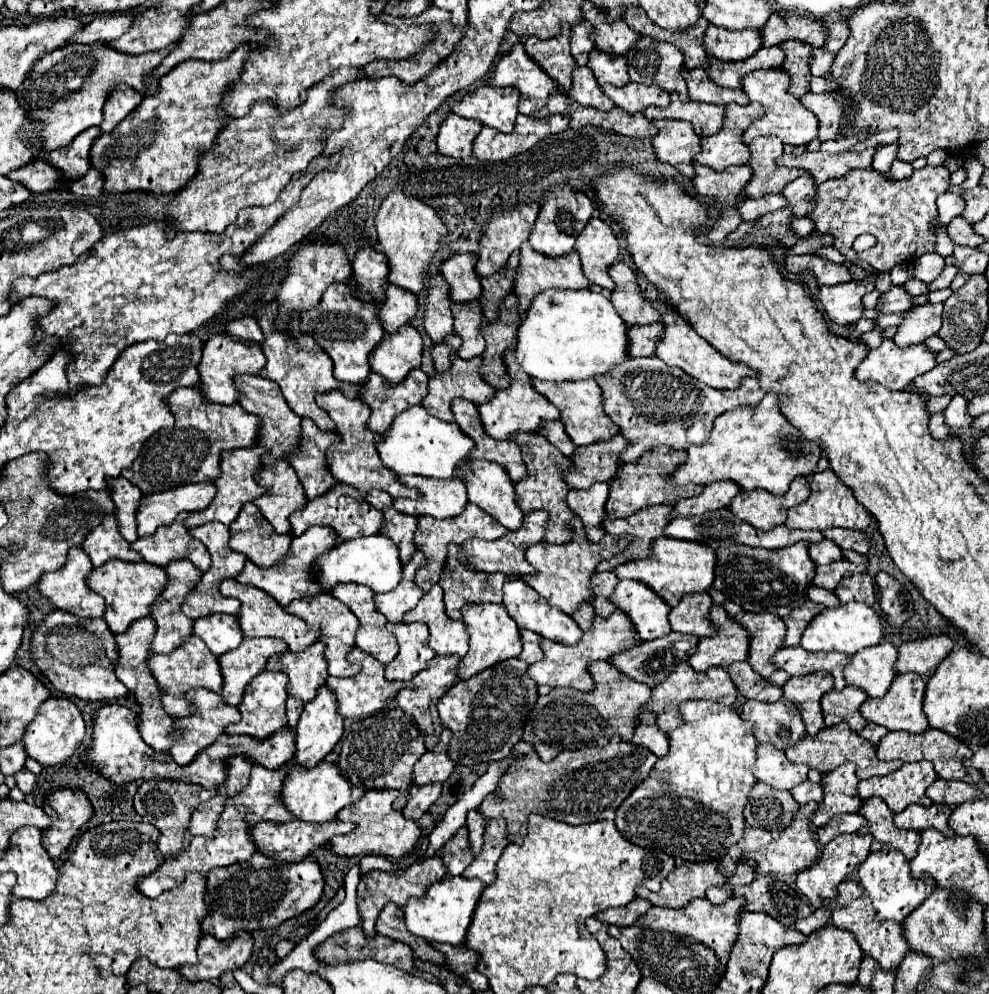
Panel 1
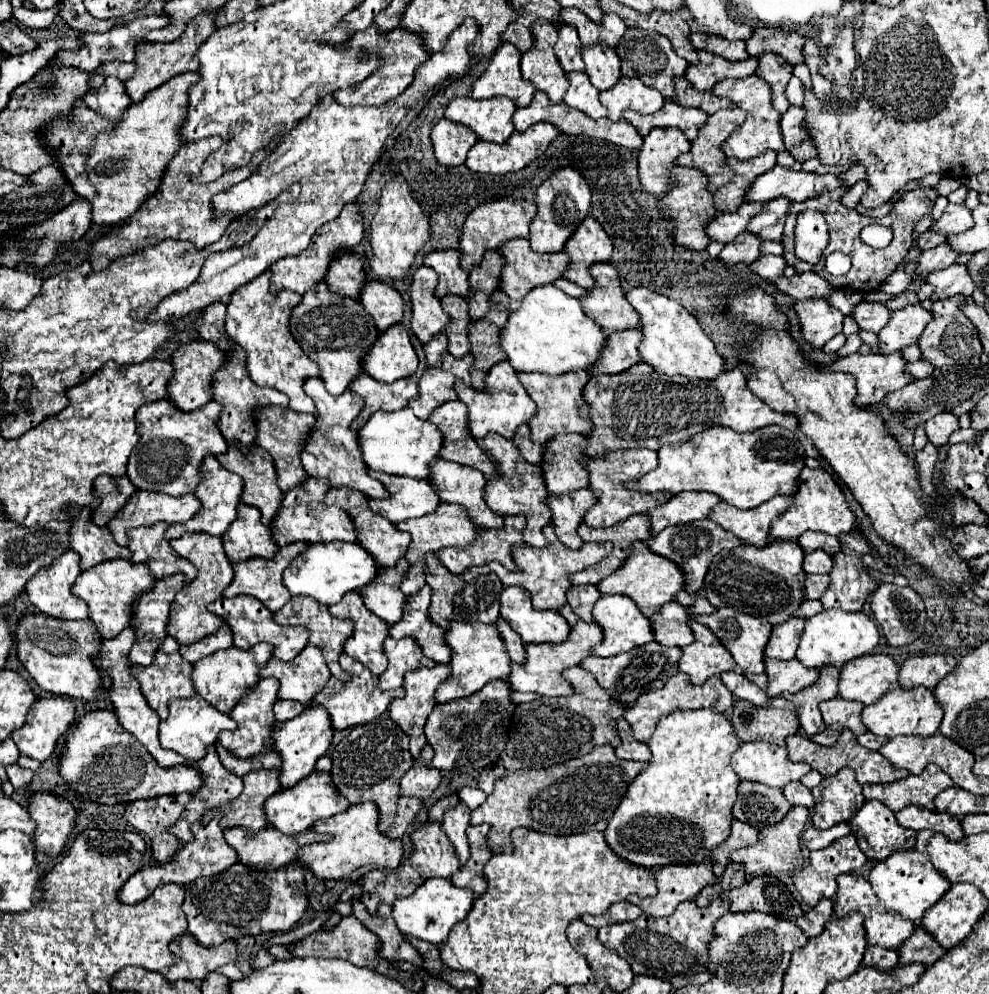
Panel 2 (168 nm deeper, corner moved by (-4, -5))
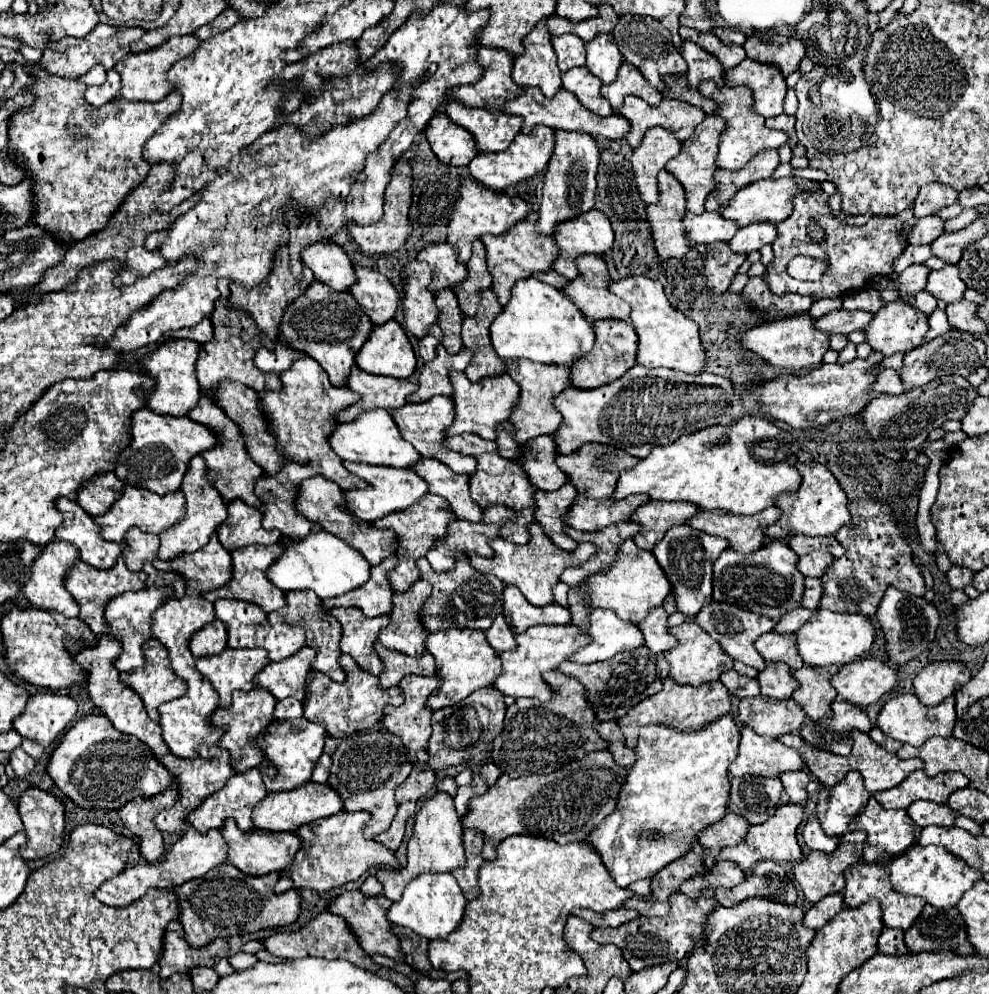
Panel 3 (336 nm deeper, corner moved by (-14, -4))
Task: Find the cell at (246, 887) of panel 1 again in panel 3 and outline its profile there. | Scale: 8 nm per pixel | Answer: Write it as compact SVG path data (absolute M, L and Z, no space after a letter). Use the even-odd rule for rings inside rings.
M225 863L205 873L205 877L191 879L177 887L175 891L179 895L181 905L179 921L183 923L189 945L203 947L207 945L207 941L215 941L219 937L229 939L233 935L245 935L261 929L285 927L295 923L301 915L301 893L289 889L277 895L273 893L277 881L279 873L253 877L235 869L231 863Z

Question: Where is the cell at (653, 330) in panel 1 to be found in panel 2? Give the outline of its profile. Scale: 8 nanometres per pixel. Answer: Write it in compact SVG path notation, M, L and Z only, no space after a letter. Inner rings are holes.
M637 328L611 332L601 350L601 358L587 368L587 374L619 374L625 368L631 368L635 362L641 360L637 354L637 342L641 342L641 330Z

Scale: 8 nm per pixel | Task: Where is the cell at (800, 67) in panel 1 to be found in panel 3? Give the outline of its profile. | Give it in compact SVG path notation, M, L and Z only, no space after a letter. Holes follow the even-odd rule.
M745 59L735 69L725 73L727 85L747 85L755 93L755 111L763 117L777 117L783 113L785 77L773 65Z

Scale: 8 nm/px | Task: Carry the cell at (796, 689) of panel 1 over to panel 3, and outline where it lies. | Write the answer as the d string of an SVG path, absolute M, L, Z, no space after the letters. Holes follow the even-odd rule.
M801 667L793 671L793 677L801 683L801 687L793 693L793 699L801 705L811 721L819 721L831 717L831 703L837 693L831 685L831 669L829 667Z

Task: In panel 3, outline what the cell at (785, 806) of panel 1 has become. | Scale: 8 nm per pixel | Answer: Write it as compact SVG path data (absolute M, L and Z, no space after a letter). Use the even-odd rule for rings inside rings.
M733 777L729 811L743 815L751 825L763 823L775 815L781 805L787 805L789 797L779 779L765 777Z

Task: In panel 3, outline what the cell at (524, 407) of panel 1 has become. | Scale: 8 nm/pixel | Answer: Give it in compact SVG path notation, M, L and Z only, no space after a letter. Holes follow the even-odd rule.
M463 371L451 373L451 385L455 389L453 401L455 401L455 421L447 429L449 435L461 435L461 433L475 433L483 439L497 439L497 425L507 421L511 417L511 411L515 409L515 403L519 403L519 385L503 373L499 377L485 377L483 381L471 383Z

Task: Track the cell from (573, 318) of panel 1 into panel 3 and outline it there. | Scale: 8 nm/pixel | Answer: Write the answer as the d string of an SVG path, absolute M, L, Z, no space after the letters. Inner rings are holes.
M529 277L515 283L509 305L493 321L491 343L501 359L521 357L551 365L573 365L593 349L595 331L593 323L561 289Z

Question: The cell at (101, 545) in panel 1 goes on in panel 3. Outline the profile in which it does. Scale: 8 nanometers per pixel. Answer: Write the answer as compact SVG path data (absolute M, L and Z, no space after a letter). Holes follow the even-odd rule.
M59 499L57 509L63 513L63 525L57 529L55 537L73 543L83 563L95 569L111 569L123 553L123 543L105 541L99 525L79 503Z

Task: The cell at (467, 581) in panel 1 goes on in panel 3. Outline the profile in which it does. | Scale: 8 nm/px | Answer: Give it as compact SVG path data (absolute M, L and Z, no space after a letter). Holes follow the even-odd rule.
M459 555L453 571L437 573L431 569L429 561L421 557L417 561L421 569L421 579L429 581L433 585L433 593L423 605L423 625L431 631L449 631L449 629L481 629L487 631L491 627L491 621L495 621L497 615L503 613L503 589L505 583L499 581L499 577L491 573L481 573L471 567L467 555Z

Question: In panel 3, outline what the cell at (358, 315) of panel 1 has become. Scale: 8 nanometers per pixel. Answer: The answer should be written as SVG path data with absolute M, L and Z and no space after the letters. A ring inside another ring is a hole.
M313 281L303 297L295 299L287 307L281 323L281 337L293 349L305 351L309 357L313 357L329 375L331 385L345 387L347 373L355 365L355 355L373 333L373 327L375 325L371 323L371 319L367 319L367 313L359 307L349 291L337 293L331 291L329 285Z

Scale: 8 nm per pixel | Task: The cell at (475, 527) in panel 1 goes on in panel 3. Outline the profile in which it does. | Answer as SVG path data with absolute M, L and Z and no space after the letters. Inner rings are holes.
M429 495L423 497L423 501L411 505L411 509L399 511L399 513L391 513L387 517L381 517L379 521L375 521L375 527L383 527L383 529L391 529L399 535L399 549L397 549L397 557L399 557L399 565L389 573L391 585L395 591L403 591L403 589L411 589L411 585L415 581L419 581L419 567L417 567L417 559L423 557L439 539L447 537L447 527L451 521L455 521L455 513L451 513L447 501L439 495Z

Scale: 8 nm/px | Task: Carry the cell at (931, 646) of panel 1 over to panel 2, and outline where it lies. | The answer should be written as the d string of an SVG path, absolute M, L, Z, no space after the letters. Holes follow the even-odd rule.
M911 656L899 670L899 686L903 690L913 690L917 686L935 690L937 682L953 672L955 666L957 660L953 656Z

